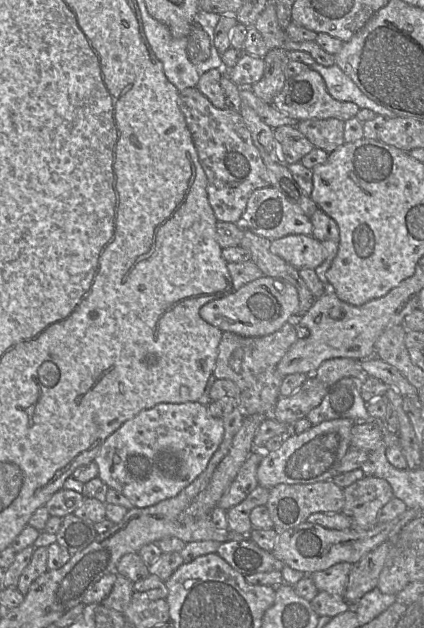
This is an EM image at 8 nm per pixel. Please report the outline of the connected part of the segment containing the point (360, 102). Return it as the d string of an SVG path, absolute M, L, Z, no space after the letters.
M315 62L310 66L323 78L328 93L338 101L353 102L361 109L369 109L377 115L382 115L387 119L397 117L397 115L382 106L379 106L369 99L359 87L347 76L336 64L322 66Z

